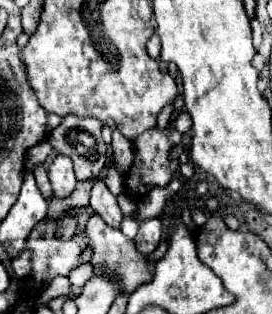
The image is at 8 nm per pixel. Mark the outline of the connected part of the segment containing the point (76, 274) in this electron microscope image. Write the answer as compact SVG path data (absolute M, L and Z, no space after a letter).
M86 263L83 266L84 271L79 271L79 266L73 269L68 278L72 286L83 287L83 285L93 276L93 268Z

